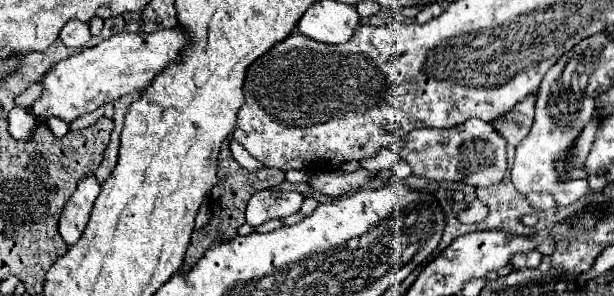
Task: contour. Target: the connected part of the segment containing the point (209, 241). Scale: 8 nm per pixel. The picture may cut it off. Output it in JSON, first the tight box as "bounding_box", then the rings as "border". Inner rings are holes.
{"bounding_box":[184,141,284,265],"border":[[[228,141],[222,143],[222,151],[218,155],[218,183],[214,185],[212,193],[210,193],[210,211],[212,211],[212,217],[210,217],[210,223],[202,229],[196,229],[192,233],[192,241],[190,241],[190,247],[186,251],[186,259],[184,263],[188,265],[194,265],[208,247],[214,247],[218,241],[230,241],[238,227],[244,223],[244,209],[246,209],[246,203],[248,199],[260,191],[260,189],[270,189],[278,183],[284,181],[284,171],[280,169],[268,169],[268,167],[262,167],[262,171],[248,171],[244,169],[240,163],[236,163],[236,159],[232,157],[230,153],[230,147],[228,147]]]}

